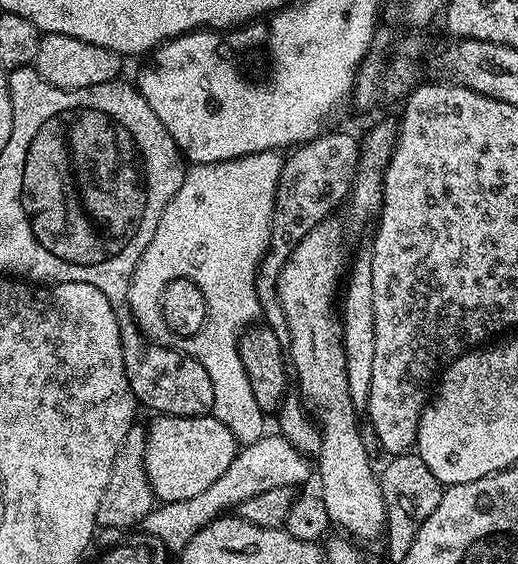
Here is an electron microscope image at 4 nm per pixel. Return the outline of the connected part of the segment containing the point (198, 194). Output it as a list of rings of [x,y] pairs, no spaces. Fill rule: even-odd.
[[[272,149],[259,151],[255,155],[243,155],[239,159],[186,168],[179,191],[175,191],[171,203],[167,203],[159,219],[159,227],[155,227],[155,235],[151,235],[151,243],[147,243],[147,251],[143,251],[129,280],[129,309],[133,312],[133,320],[150,341],[158,343],[168,342],[168,337],[171,337],[163,308],[163,298],[168,285],[178,281],[180,277],[185,277],[193,281],[199,287],[199,291],[203,291],[207,320],[201,324],[200,331],[184,338],[183,349],[190,357],[203,363],[207,375],[211,375],[211,383],[215,387],[212,416],[219,418],[242,446],[255,443],[267,433],[266,418],[256,406],[251,393],[247,371],[244,370],[240,358],[239,343],[242,334],[261,317],[259,295],[255,291],[257,268],[261,265],[263,255],[269,250],[276,193],[285,160],[278,150]]]

